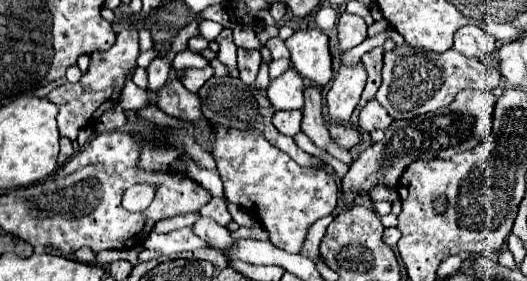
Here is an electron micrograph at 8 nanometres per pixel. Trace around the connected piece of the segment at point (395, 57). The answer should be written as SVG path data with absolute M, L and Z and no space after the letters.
M396 46L392 52L384 54L382 86L376 100L388 110L394 120L410 120L454 102L456 94L464 88L496 88L500 84L500 74L476 58L466 58L454 48L448 52L428 52L412 46Z

